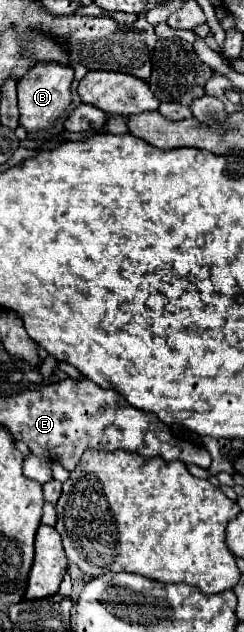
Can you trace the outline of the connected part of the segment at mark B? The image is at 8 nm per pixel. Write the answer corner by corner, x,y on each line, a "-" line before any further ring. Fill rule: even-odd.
39,63
35,65
19,83
19,125
25,127
29,133
51,129
71,105
71,83
73,83
73,69
63,67
57,63

